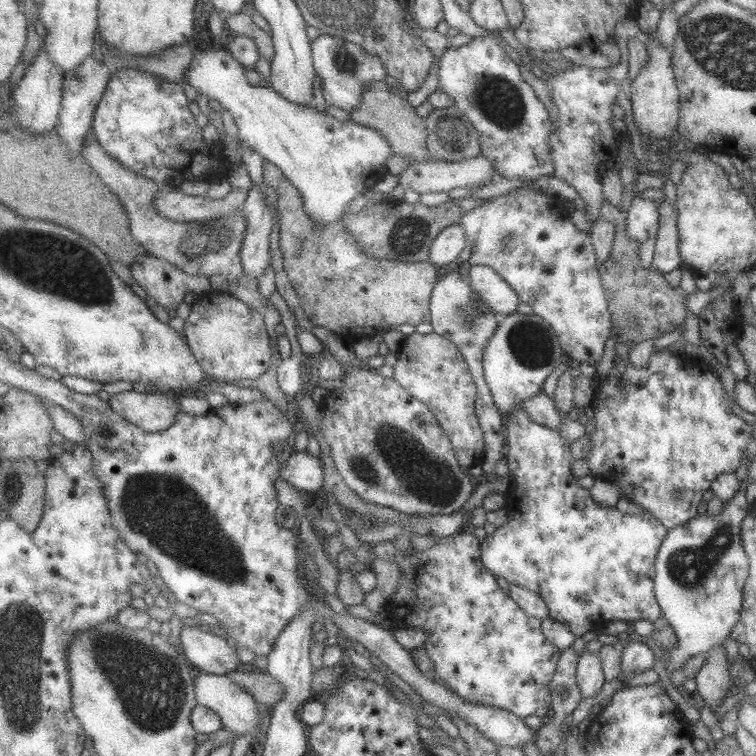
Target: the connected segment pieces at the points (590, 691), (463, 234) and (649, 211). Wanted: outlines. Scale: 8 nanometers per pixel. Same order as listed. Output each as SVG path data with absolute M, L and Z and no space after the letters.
M585 647L577 660L577 683L583 698L592 698L598 694L605 682L607 680L599 654Z
M461 223L449 226L435 240L433 255L430 261L441 266L448 266L452 262L458 262L466 246L470 244L468 232Z
M634 197L626 214L626 232L630 240L642 244L648 238L656 237L660 215L654 199Z

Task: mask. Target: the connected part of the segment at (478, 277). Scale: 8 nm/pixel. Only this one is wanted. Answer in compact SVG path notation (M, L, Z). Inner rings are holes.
M484 264L473 265L469 278L477 294L486 304L490 304L490 308L499 316L508 318L519 312L518 308L522 304L522 298L496 268Z

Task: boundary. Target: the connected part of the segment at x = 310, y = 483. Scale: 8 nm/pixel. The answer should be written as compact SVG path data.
M294 450L288 462L282 464L282 478L302 491L317 491L324 489L326 468L318 456Z

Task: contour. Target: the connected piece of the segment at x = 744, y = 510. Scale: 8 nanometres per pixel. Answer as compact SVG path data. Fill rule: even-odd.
M741 489L728 503L725 504L722 513L719 516L708 516L707 514L704 514L704 516L697 515L686 523L680 524L677 528L670 529L663 540L663 544L657 555L657 560L655 561L654 594L662 609L663 617L666 618L667 623L671 625L671 628L678 638L678 646L669 651L669 654L671 655L670 663L668 663L668 667L665 668L669 674L674 670L684 668L684 664L688 662L691 657L694 657L697 654L706 656L710 649L714 649L714 647L724 644L726 639L730 639L732 630L740 619L742 600L744 600L744 584L749 574L750 567L750 560L747 558L746 552L744 551L741 537L741 527L748 514L748 508L750 508L750 506L748 506L746 494L744 490Z

